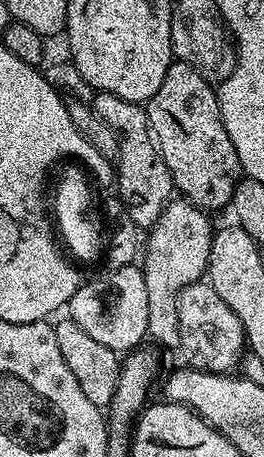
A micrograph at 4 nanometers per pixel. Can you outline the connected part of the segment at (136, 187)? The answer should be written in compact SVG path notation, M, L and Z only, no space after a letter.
M96 93L94 99L96 113L114 130L120 144L120 154L114 161L114 185L120 200L140 230L151 230L160 222L160 214L168 202L173 200L174 186L170 171L158 152L152 128L148 126L147 108L135 101L118 99L118 95L109 93Z

